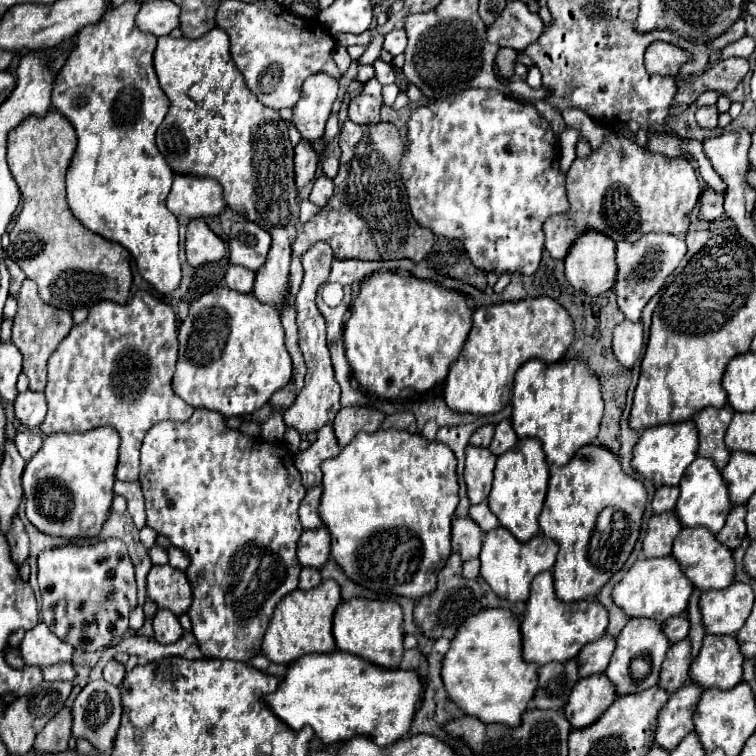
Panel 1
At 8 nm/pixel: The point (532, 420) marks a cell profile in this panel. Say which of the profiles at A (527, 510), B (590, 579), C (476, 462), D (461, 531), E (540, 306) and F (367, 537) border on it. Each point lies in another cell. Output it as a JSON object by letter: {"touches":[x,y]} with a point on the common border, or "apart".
{"A":{"touches":[541,446]},"B":{"touches":[571,456]},"C":"apart","D":"apart","E":{"touches":[527,361]},"F":"apart"}

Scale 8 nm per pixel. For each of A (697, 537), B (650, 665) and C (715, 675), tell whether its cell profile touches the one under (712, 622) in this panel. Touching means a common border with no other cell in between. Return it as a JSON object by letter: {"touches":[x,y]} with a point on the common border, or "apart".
{"A":{"touches":[718,589]},"B":"apart","C":{"touches":[720,634]}}

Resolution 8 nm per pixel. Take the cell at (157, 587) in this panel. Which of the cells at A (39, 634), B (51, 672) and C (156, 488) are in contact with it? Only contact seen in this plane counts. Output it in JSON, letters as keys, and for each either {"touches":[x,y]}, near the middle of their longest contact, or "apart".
{"A":"apart","B":"apart","C":{"touches":[191,590]}}

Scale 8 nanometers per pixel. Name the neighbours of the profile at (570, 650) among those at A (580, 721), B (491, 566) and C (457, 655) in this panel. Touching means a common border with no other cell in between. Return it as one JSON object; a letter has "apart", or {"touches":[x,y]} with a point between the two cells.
{"A":"apart","B":{"touches":[531,582]},"C":{"touches":[521,647]}}

